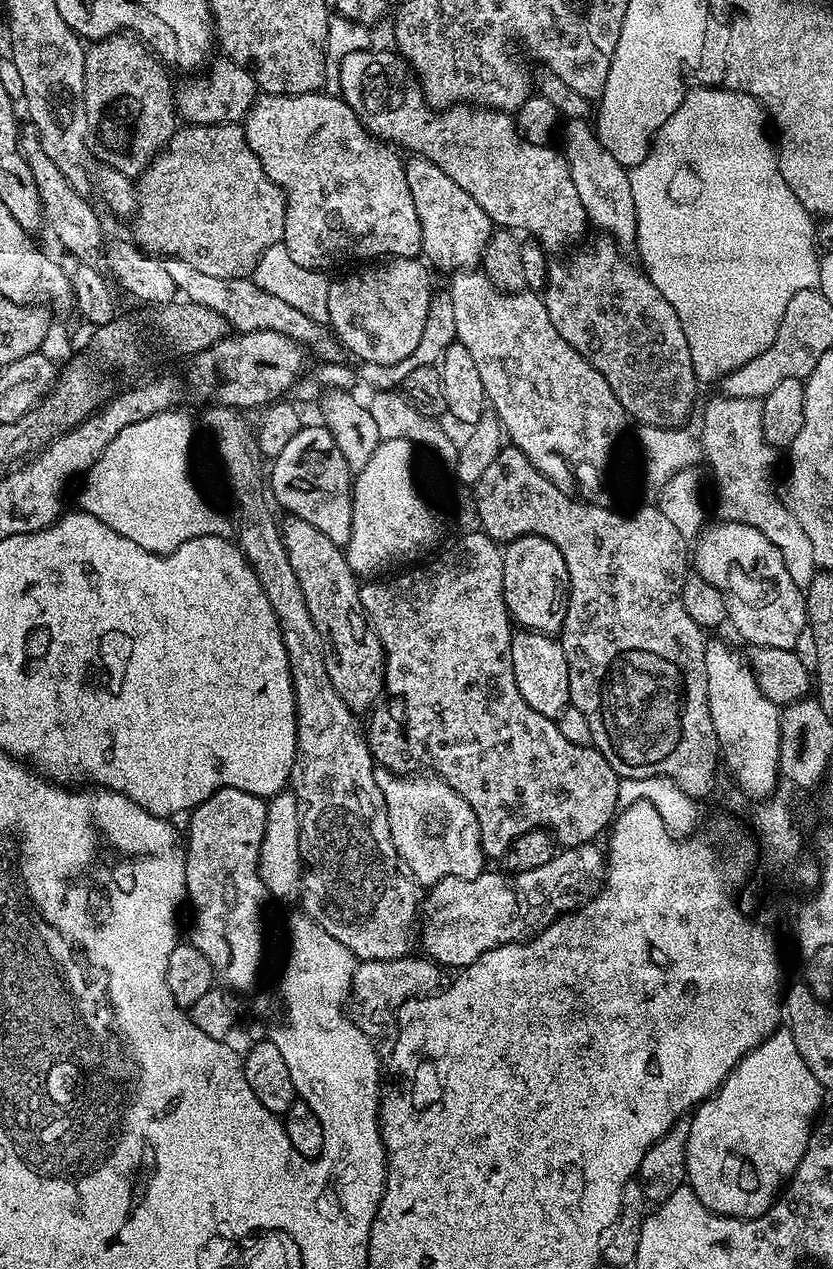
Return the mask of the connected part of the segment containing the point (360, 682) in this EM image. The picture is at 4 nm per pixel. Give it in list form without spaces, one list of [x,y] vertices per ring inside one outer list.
[[[285,515],[280,524],[280,537],[286,546],[286,554],[290,566],[294,566],[294,574],[298,577],[298,586],[302,586],[302,598],[306,598],[306,610],[310,610],[310,618],[314,622],[314,630],[318,630],[318,638],[322,640],[326,674],[330,676],[330,686],[338,692],[342,702],[355,714],[367,713],[381,699],[384,691],[384,648],[376,637],[376,632],[368,623],[368,615],[360,601],[360,584],[358,578],[350,570],[348,560],[344,557],[344,548],[330,542],[322,530],[310,526],[310,522],[302,522],[302,518]]]

